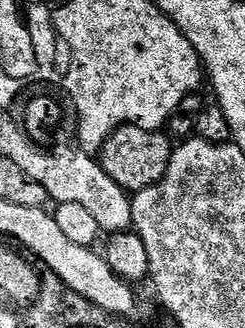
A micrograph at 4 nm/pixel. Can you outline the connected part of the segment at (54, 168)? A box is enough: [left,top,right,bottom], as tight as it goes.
[31,152,131,231]

